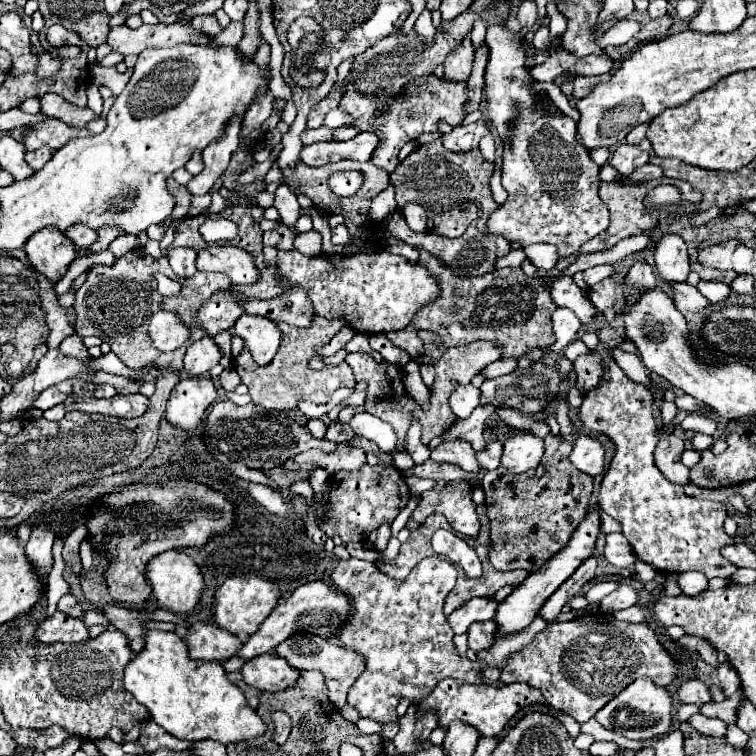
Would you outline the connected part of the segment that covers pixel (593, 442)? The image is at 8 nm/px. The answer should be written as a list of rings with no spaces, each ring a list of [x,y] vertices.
[[[579,433],[577,441],[575,441],[575,449],[571,451],[571,463],[575,463],[575,467],[579,471],[583,471],[591,477],[597,477],[605,471],[603,455],[605,455],[605,449],[597,439],[593,439],[585,433]]]

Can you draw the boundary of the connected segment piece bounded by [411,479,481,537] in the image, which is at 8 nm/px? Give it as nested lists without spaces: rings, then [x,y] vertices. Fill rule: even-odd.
[[[465,479],[451,483],[439,481],[435,489],[421,495],[419,507],[413,511],[411,519],[423,523],[433,513],[443,513],[455,533],[465,537],[479,535],[481,525],[477,519],[475,503],[471,501],[471,485]]]

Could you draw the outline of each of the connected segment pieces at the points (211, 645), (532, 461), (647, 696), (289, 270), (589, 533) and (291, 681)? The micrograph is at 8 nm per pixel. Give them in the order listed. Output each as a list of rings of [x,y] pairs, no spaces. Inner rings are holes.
[[[213,623],[191,625],[185,641],[189,645],[189,657],[197,661],[223,663],[241,649],[241,641],[235,635],[215,627]]]
[[[519,431],[505,439],[503,443],[503,457],[501,465],[511,473],[525,473],[529,469],[535,469],[541,463],[543,457],[543,439],[533,437],[531,433]]]
[[[641,677],[641,679],[635,679],[627,689],[623,689],[623,693],[619,693],[619,697],[611,701],[611,705],[605,705],[603,709],[599,709],[595,719],[607,729],[615,729],[617,733],[623,733],[627,739],[641,739],[641,741],[659,739],[667,735],[669,729],[673,727],[675,707],[667,687],[659,687],[651,679]]]
[[[279,251],[279,273],[283,285],[303,287],[321,317],[343,317],[351,329],[365,335],[405,329],[413,315],[437,299],[439,283],[421,263],[409,263],[389,251],[357,255],[309,257],[299,251]]]
[[[593,509],[581,523],[579,527],[575,529],[575,533],[571,535],[569,543],[559,551],[555,553],[555,557],[547,559],[539,571],[531,573],[503,603],[499,603],[499,609],[497,609],[497,625],[499,625],[499,637],[501,635],[507,635],[507,633],[515,633],[519,629],[525,629],[533,619],[535,619],[535,609],[539,609],[539,605],[543,605],[543,599],[551,597],[551,593],[563,583],[567,581],[575,569],[593,555],[595,551],[595,541],[597,541],[597,535],[601,533],[601,517],[599,517],[599,511]]]
[[[271,653],[247,661],[241,673],[247,685],[259,691],[273,691],[273,693],[293,687],[301,675],[301,671],[291,667],[283,657]]]

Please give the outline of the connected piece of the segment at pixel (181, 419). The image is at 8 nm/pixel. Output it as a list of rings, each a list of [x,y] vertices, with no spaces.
[[[183,379],[175,385],[167,401],[165,419],[179,429],[191,431],[201,423],[205,409],[215,401],[215,397],[217,391],[211,379]]]

